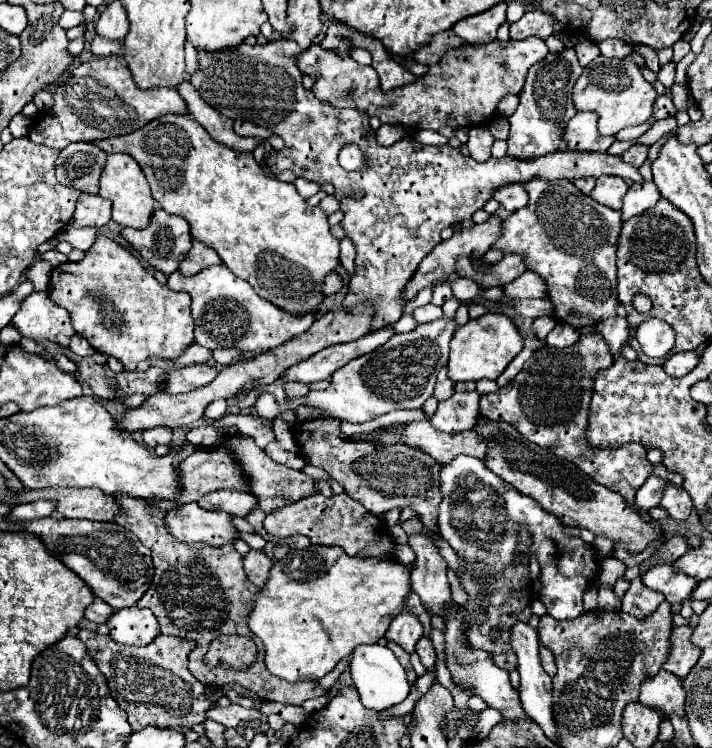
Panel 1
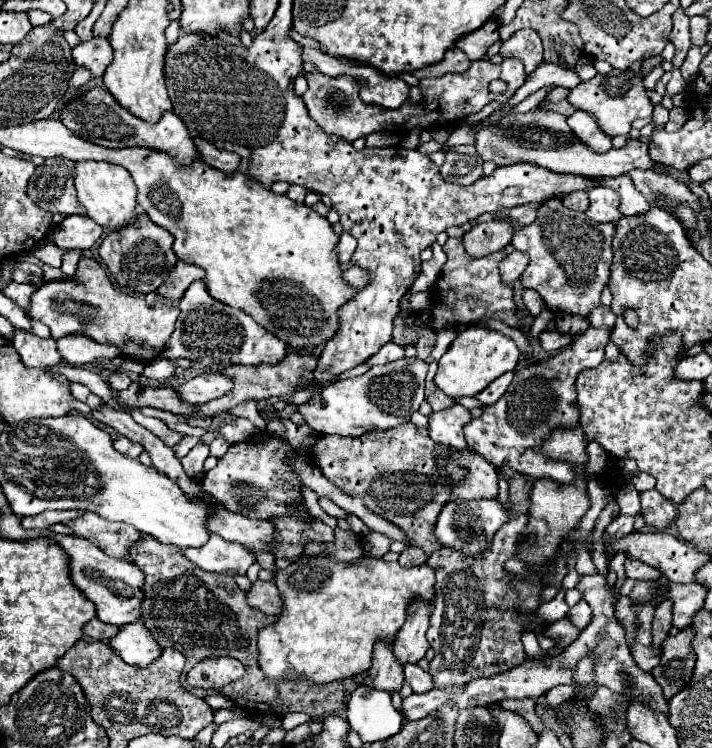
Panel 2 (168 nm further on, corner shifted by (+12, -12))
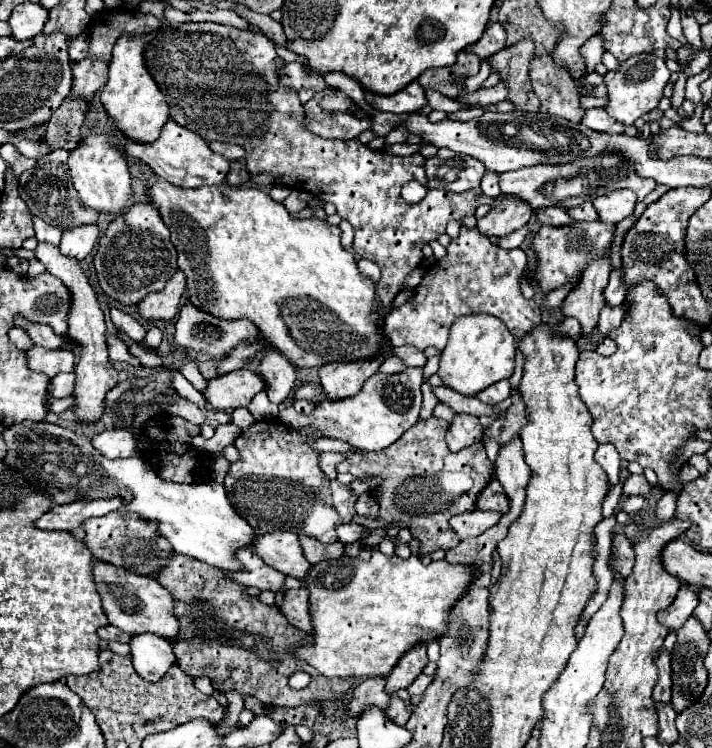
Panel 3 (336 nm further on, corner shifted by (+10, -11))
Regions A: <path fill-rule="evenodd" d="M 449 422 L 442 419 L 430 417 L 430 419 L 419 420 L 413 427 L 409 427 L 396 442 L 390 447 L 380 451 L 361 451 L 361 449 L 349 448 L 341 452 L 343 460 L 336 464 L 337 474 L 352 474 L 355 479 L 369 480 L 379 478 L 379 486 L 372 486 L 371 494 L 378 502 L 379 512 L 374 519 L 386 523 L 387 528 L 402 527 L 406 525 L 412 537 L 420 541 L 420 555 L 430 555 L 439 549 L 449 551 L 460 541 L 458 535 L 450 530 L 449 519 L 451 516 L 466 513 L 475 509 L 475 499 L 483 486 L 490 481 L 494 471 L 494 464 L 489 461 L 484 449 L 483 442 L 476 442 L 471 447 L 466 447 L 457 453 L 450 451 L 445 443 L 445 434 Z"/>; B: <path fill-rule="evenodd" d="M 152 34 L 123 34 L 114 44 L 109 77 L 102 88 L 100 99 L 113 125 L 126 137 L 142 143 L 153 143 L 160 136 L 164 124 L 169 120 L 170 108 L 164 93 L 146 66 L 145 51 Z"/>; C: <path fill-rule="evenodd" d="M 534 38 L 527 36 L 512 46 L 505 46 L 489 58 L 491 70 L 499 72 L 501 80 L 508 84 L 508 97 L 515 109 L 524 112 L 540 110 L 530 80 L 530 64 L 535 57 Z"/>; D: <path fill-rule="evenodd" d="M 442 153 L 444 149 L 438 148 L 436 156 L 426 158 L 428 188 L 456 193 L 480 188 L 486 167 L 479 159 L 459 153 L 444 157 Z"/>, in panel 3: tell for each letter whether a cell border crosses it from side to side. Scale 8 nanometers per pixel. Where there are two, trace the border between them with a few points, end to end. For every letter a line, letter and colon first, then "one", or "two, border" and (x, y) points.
A: one
B: one
C: one
D: one

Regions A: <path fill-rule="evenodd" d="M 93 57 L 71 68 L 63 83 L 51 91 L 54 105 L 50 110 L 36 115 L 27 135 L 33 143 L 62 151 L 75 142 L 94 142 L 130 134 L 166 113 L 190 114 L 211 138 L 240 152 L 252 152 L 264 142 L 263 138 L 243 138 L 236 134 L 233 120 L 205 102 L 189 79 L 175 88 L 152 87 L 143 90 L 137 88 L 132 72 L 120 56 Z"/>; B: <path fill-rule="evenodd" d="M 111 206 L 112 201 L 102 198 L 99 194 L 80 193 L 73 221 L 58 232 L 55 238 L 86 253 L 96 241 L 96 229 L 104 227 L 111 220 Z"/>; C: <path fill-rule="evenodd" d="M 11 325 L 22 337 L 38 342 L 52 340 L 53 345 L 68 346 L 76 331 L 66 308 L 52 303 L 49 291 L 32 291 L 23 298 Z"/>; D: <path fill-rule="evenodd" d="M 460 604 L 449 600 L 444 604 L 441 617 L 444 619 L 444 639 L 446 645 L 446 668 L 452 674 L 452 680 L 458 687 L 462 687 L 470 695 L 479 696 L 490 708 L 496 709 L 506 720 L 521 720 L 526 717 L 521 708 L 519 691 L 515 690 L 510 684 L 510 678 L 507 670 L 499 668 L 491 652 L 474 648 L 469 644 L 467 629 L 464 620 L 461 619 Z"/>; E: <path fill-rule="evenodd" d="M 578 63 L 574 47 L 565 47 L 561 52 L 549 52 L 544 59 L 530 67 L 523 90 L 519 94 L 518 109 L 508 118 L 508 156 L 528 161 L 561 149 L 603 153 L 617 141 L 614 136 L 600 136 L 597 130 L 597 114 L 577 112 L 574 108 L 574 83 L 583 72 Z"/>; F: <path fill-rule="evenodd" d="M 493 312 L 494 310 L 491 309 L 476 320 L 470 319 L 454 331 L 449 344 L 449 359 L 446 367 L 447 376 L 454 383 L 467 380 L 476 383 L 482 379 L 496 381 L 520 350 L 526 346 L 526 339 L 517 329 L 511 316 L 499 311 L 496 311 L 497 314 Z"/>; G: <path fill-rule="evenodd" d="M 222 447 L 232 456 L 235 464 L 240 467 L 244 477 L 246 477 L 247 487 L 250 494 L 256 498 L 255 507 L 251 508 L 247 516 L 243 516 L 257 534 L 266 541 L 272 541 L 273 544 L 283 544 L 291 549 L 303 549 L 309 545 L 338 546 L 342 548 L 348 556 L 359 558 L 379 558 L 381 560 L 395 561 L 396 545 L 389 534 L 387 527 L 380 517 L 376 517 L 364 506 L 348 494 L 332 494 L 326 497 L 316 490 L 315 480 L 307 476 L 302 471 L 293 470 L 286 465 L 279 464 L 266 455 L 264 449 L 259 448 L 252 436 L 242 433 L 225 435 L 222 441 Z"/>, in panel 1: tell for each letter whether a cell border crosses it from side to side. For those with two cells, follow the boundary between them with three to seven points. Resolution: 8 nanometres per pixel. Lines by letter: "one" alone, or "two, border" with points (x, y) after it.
A: two, border (175, 86), (175, 89), (185, 103), (187, 112)
B: two, border (69, 225), (71, 224), (74, 227), (92, 226), (95, 229)
C: one
D: one
E: two, border (577, 113), (563, 128), (561, 148)
F: one
G: two, border (316, 491), (277, 507), (262, 522), (263, 527), (274, 536), (306, 536), (311, 544)

